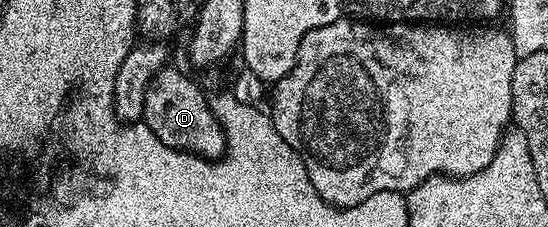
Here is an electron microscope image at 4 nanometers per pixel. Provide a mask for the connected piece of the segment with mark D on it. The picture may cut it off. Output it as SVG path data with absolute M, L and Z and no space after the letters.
M166 66L151 78L145 95L143 123L169 148L210 161L219 161L226 151L224 131L212 112L210 97L185 72Z

